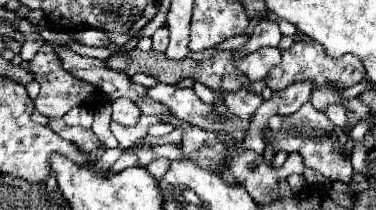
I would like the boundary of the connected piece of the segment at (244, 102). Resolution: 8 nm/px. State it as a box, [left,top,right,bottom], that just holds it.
[224,90,264,120]

